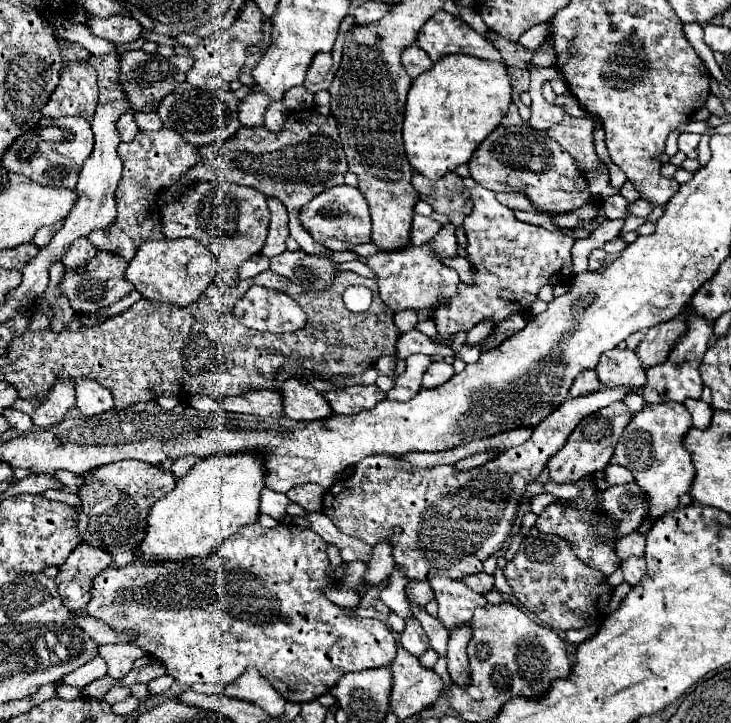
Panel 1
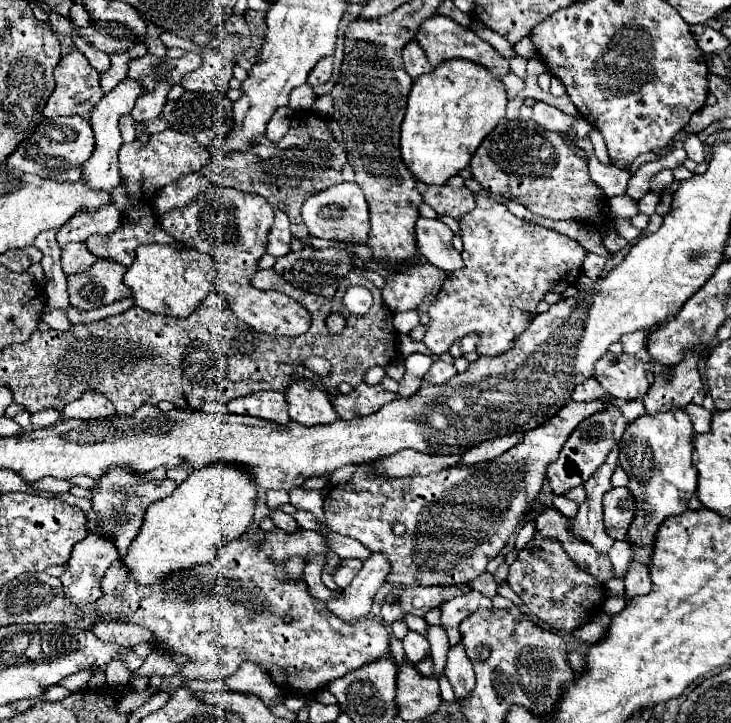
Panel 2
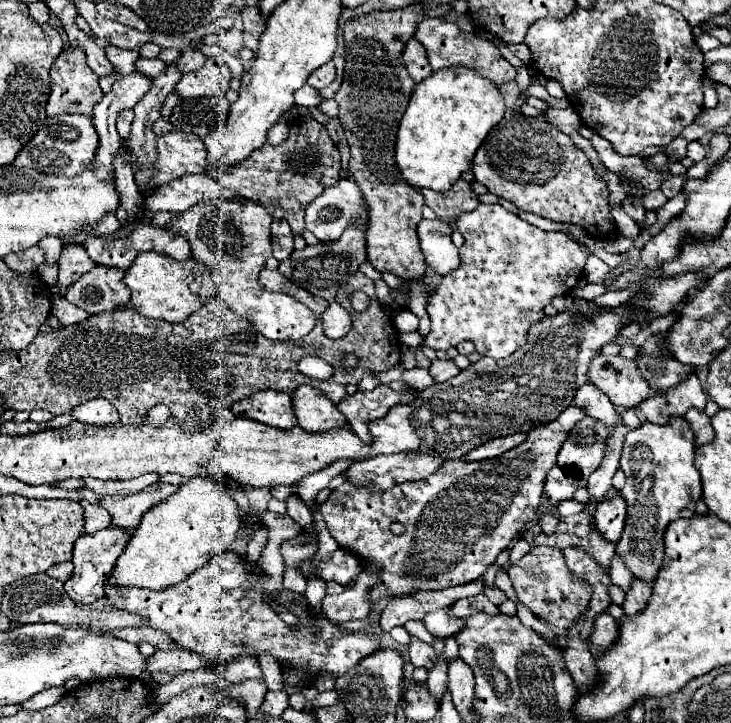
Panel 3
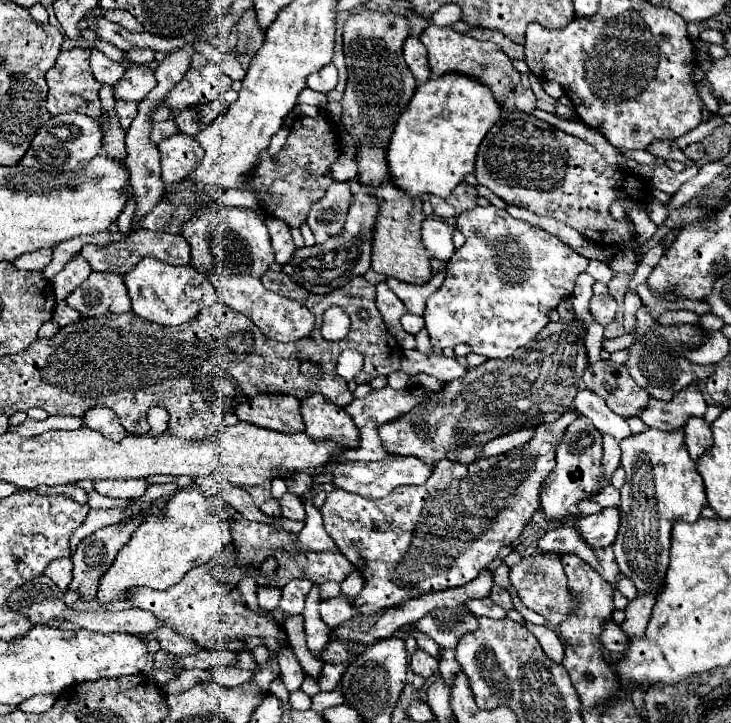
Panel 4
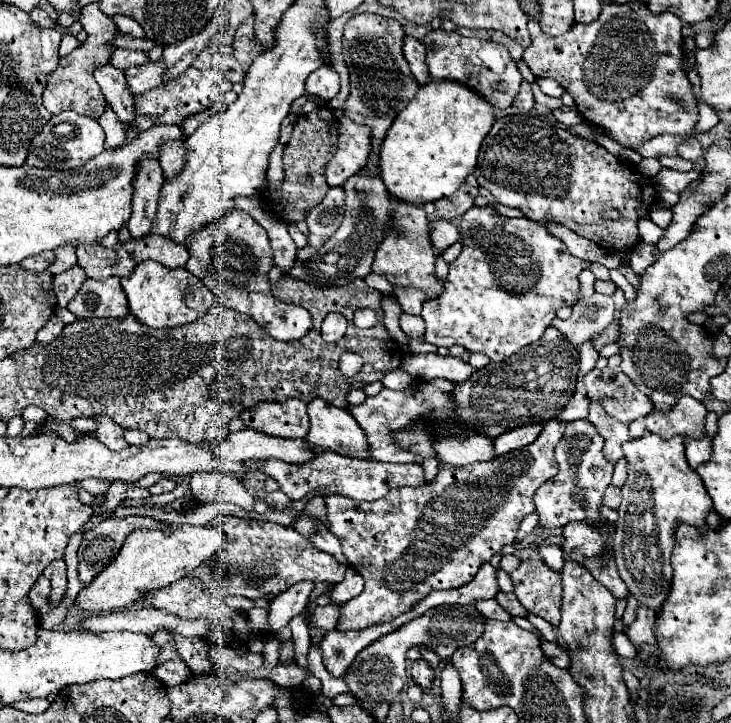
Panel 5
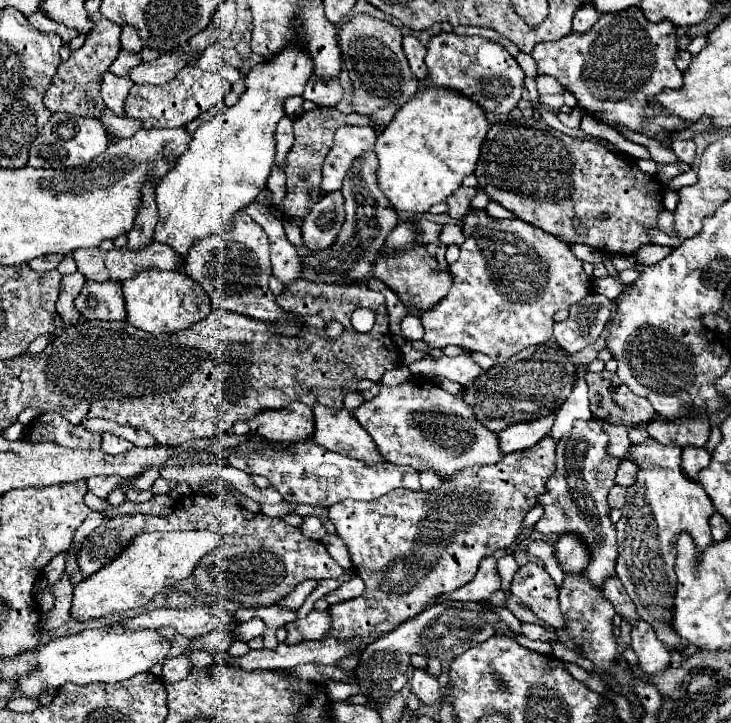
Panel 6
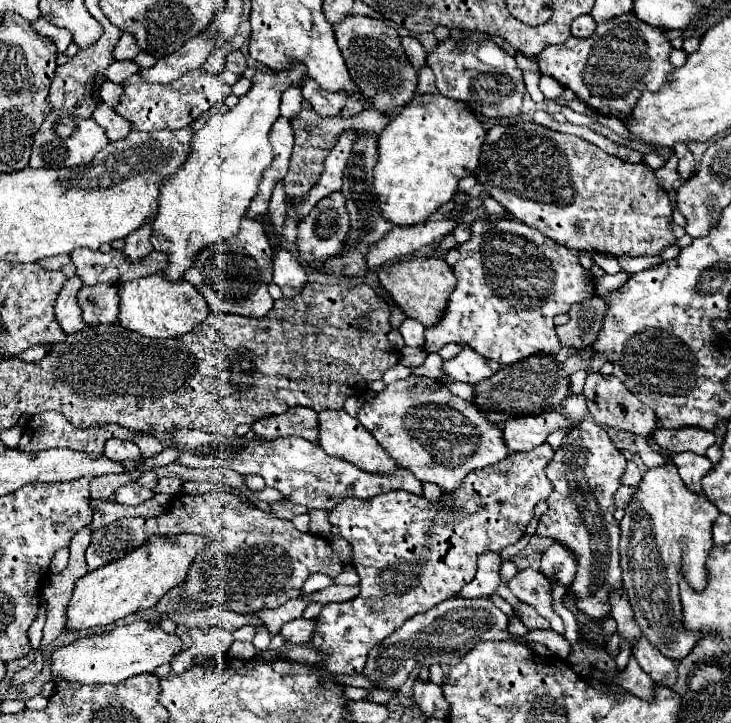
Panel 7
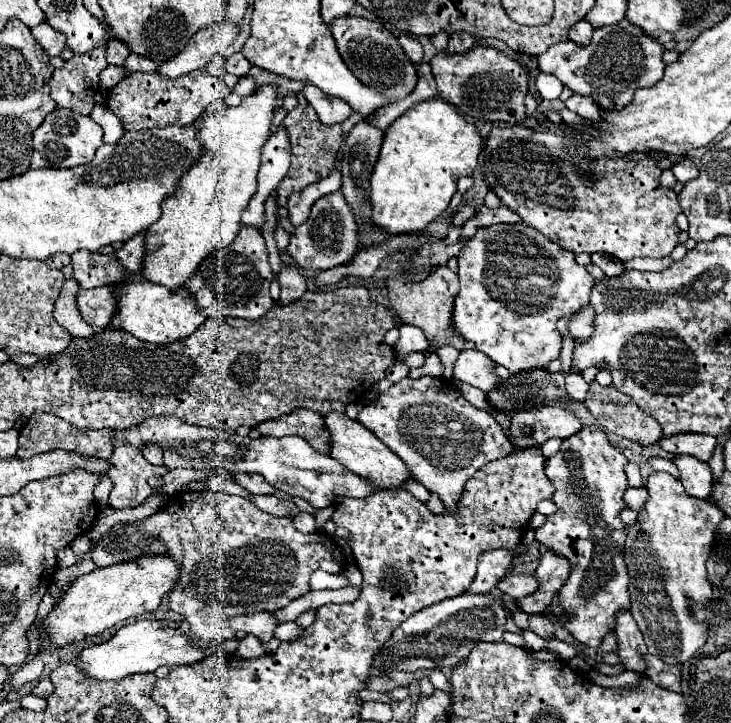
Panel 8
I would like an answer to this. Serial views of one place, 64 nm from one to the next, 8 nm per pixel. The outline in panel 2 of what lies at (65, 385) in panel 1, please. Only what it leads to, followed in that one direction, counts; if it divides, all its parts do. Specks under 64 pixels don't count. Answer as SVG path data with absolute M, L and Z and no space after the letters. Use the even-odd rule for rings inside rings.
M50 408L50 410L40 410L40 412L32 414L32 424L34 424L34 426L52 426L52 424L56 424L60 418L62 418L62 412L60 412L60 410L54 410L54 408Z

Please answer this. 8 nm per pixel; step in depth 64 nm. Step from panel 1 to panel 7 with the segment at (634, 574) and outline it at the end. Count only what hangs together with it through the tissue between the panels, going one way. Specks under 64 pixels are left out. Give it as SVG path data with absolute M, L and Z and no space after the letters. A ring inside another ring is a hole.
M644 636L640 638L640 644L636 644L636 652L634 658L638 660L640 668L656 682L662 686L672 686L676 684L676 676L678 670L674 666L672 660L668 660L666 656L660 656L660 652L656 652L648 640L644 640Z

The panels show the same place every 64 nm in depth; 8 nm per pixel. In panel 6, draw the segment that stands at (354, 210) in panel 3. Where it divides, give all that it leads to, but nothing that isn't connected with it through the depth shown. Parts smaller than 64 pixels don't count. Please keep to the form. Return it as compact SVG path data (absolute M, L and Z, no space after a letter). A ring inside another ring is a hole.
M336 190L314 204L314 208L302 220L302 240L304 246L312 252L326 250L334 244L342 224L346 220L344 214L344 198L342 192Z

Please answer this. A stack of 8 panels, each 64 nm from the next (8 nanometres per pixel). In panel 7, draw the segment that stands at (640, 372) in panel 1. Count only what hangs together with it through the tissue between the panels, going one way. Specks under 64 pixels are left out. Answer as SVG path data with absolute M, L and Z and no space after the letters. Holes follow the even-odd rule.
M588 374L586 386L584 386L584 396L586 396L588 412L592 414L594 422L600 426L630 432L630 434L636 434L642 438L652 438L654 430L658 428L658 420L656 420L652 408L640 404L640 400L636 400L636 396L632 396L628 390L624 390L624 386L614 376L602 378L600 374Z

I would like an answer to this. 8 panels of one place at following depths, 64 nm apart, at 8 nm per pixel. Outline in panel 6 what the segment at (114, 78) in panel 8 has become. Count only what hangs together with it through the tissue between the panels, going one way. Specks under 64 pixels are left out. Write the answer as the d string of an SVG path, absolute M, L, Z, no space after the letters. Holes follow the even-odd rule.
M120 50L118 58L114 60L114 64L108 68L108 72L116 74L116 76L128 76L132 68L136 68L138 64L142 62L140 54L132 54L132 52L126 52L126 50Z

